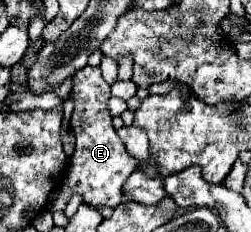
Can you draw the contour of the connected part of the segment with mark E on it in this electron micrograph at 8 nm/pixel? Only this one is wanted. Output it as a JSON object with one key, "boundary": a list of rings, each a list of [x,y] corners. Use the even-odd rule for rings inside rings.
{"boundary":[[[84,66],[72,76],[72,100],[74,100],[74,114],[72,114],[72,130],[76,134],[76,152],[70,158],[70,166],[64,178],[64,184],[72,190],[82,194],[82,202],[88,206],[118,206],[126,198],[122,196],[122,186],[126,178],[138,168],[138,160],[130,158],[124,148],[124,142],[116,134],[112,126],[112,116],[106,108],[110,98],[110,84],[102,78],[98,68]]]}

